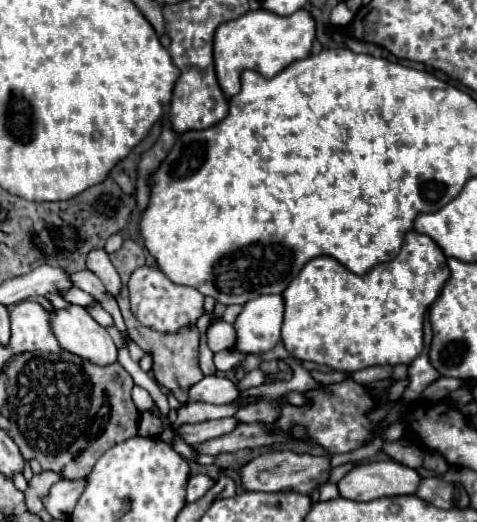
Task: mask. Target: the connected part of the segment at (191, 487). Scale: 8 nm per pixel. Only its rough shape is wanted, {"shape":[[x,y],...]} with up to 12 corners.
{"shape":[[204,474],[190,476],[188,502],[196,502],[212,488]]}

